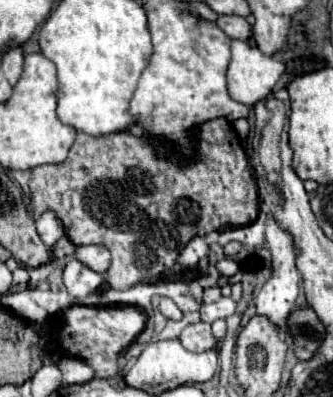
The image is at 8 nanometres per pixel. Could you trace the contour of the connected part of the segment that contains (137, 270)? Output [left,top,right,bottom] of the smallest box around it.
[29,118,259,290]

